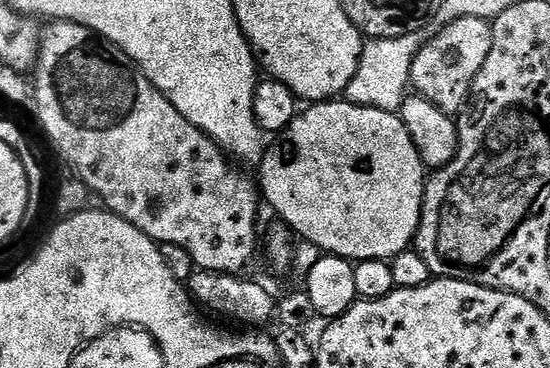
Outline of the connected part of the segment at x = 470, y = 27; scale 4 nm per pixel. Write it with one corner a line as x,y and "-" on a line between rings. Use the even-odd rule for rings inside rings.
464,16
460,20
452,20
452,24
445,26
436,37
427,40
412,60
410,84
413,93
417,97
436,104
436,108
440,108
446,114
451,116
461,114
462,107
470,98
472,80
476,80
476,72
484,68
484,60
488,60
488,52
492,52
492,25
487,19

